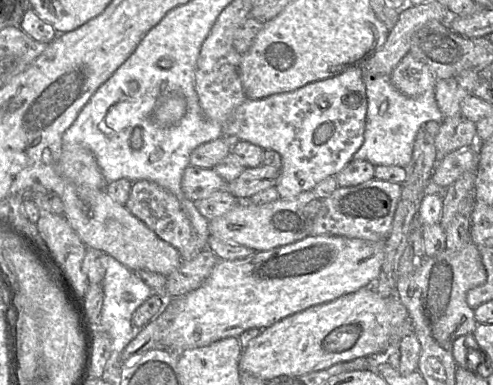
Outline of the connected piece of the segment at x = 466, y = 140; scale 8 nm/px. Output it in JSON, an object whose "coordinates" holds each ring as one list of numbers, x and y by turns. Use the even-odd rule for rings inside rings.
{"coordinates":[[463,115,446,117,433,138,438,163,453,151,473,146,477,140,476,125]]}

